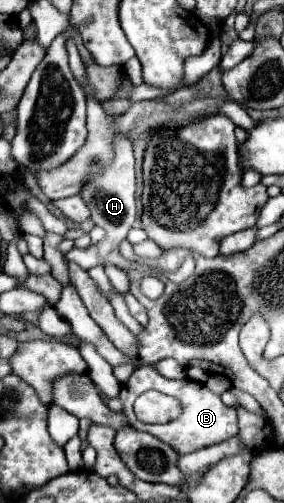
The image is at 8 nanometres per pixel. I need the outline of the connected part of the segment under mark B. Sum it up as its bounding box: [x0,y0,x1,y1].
[119,365,239,455]

